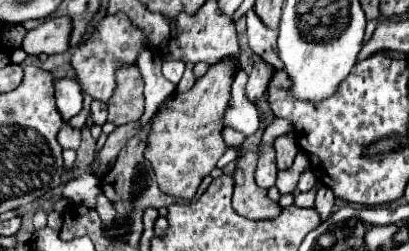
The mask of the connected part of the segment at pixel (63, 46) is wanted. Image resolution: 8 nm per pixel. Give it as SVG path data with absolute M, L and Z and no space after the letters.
M51 18L37 28L29 30L21 42L21 48L31 54L61 54L67 52L67 40L71 36L71 20L69 18Z

